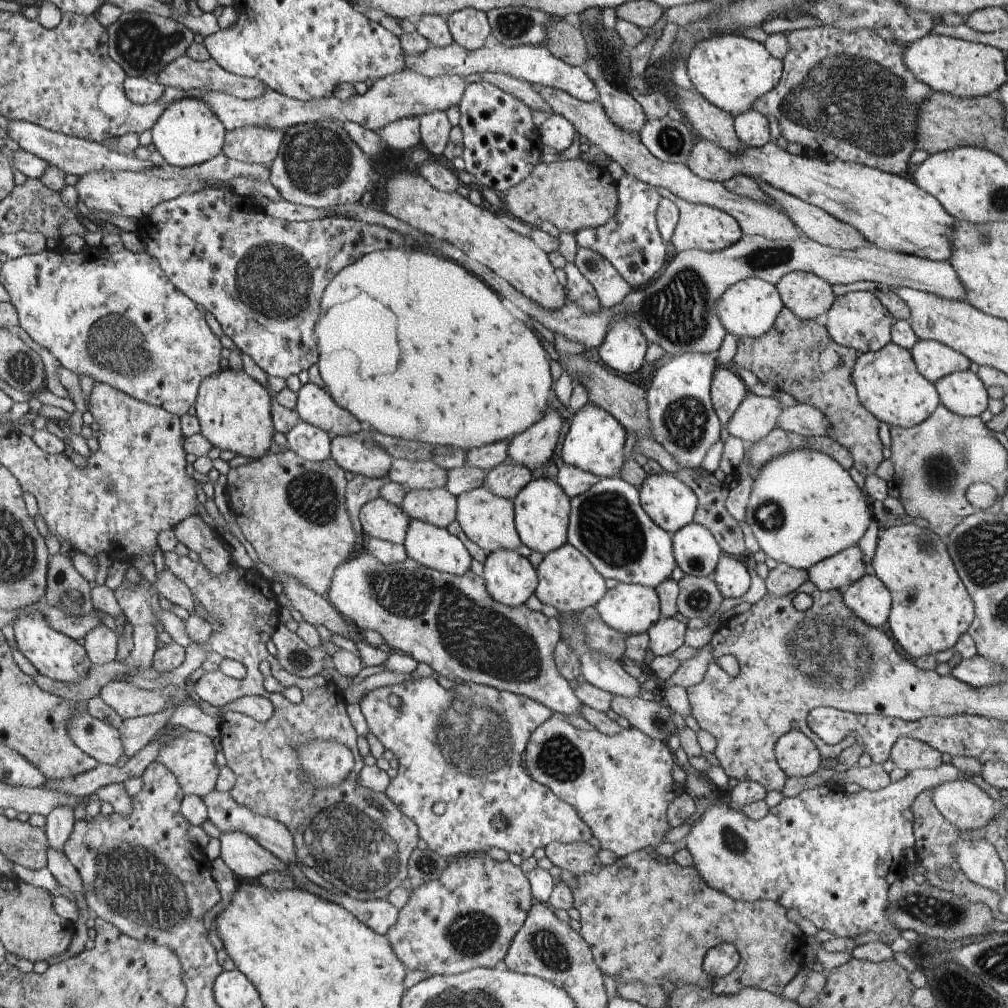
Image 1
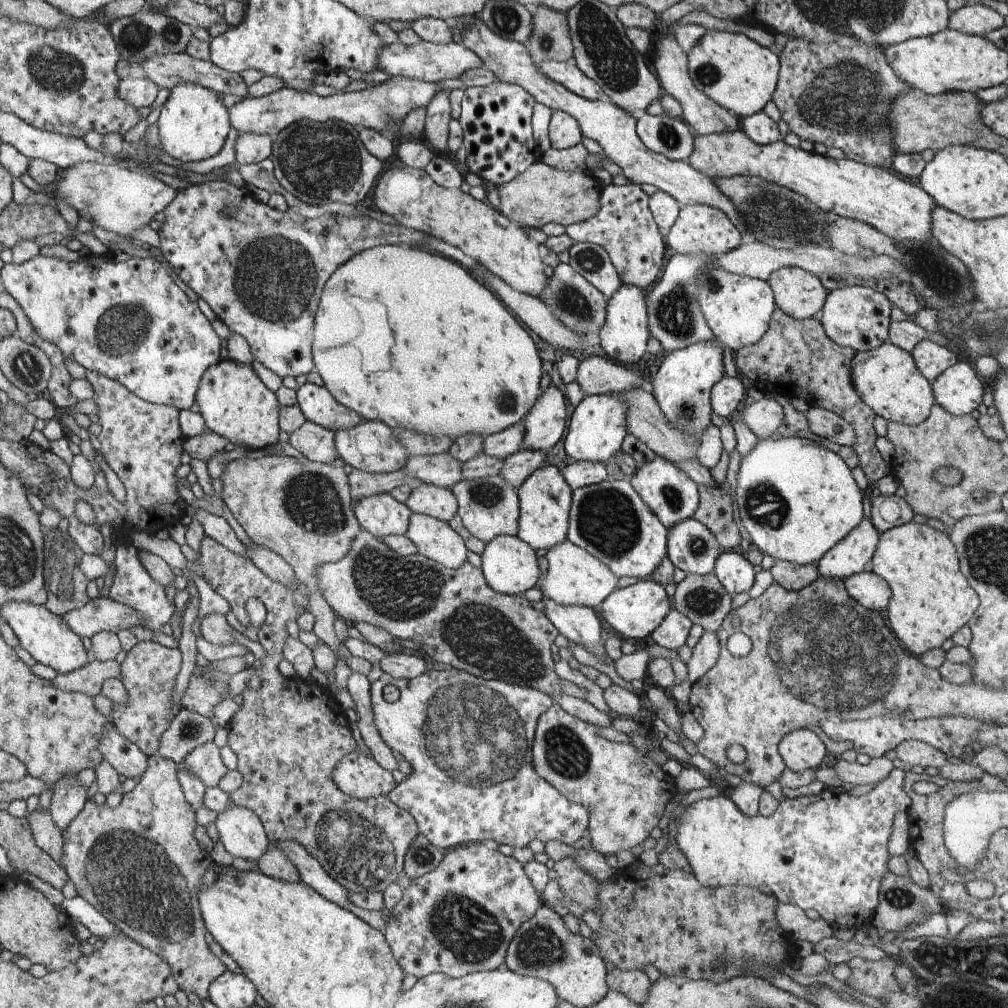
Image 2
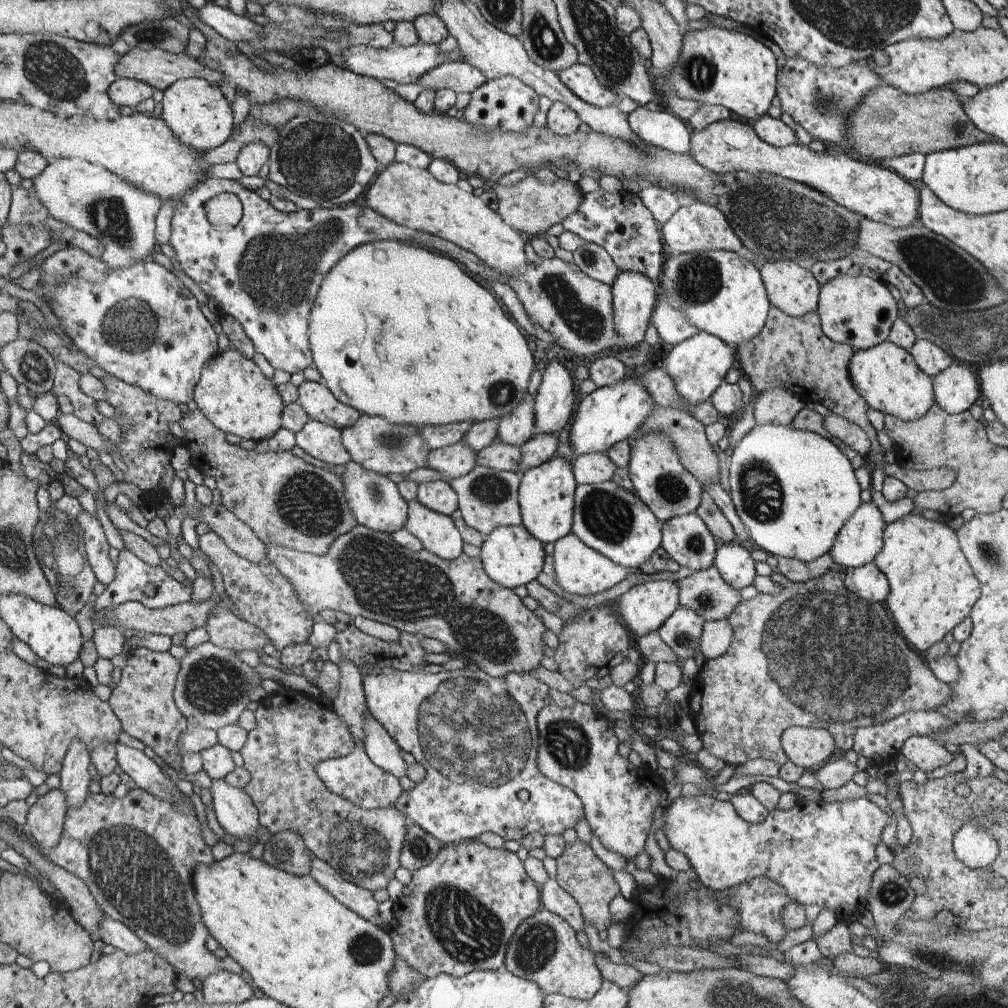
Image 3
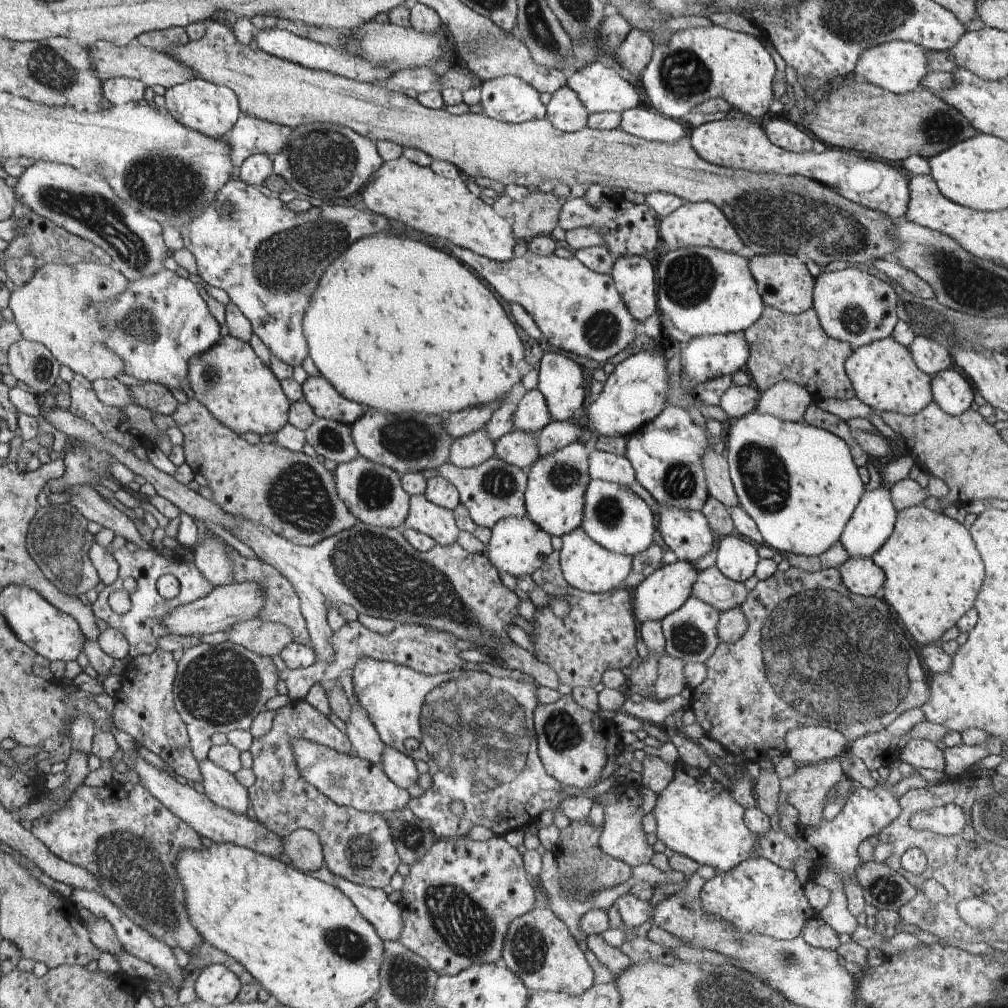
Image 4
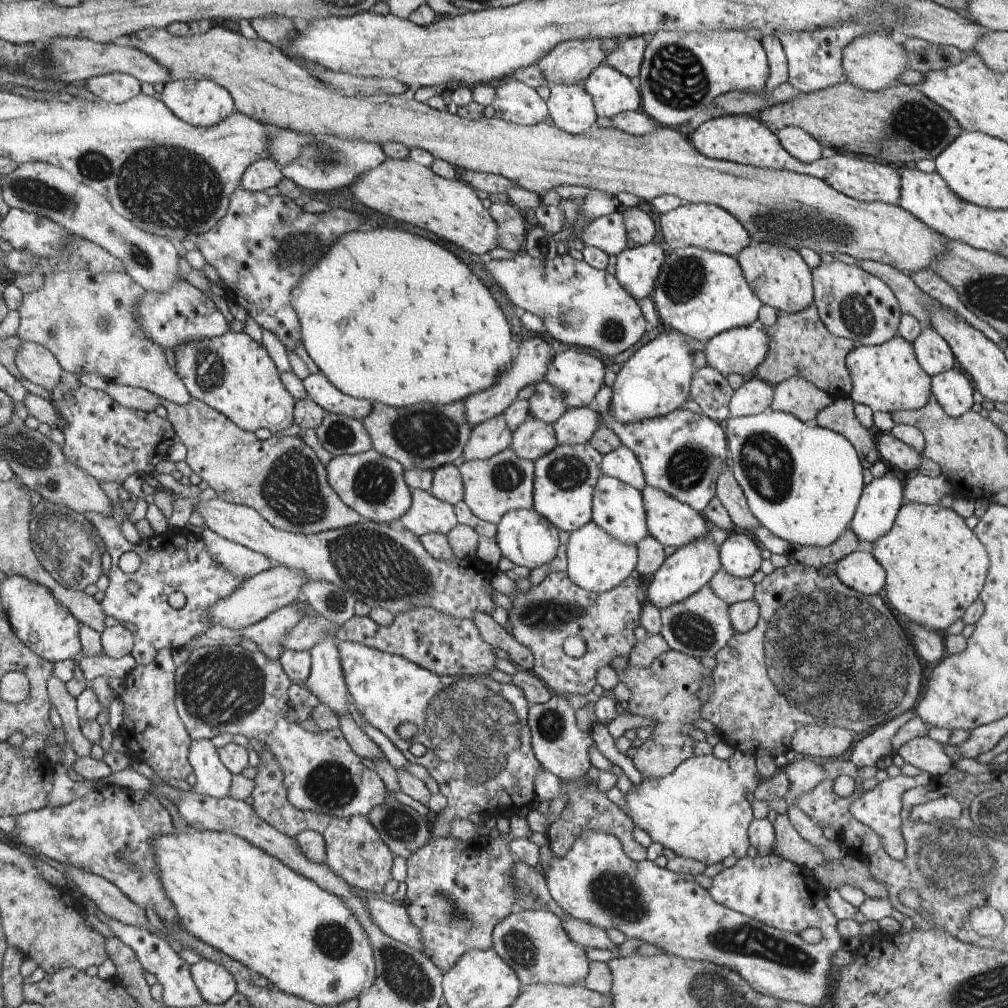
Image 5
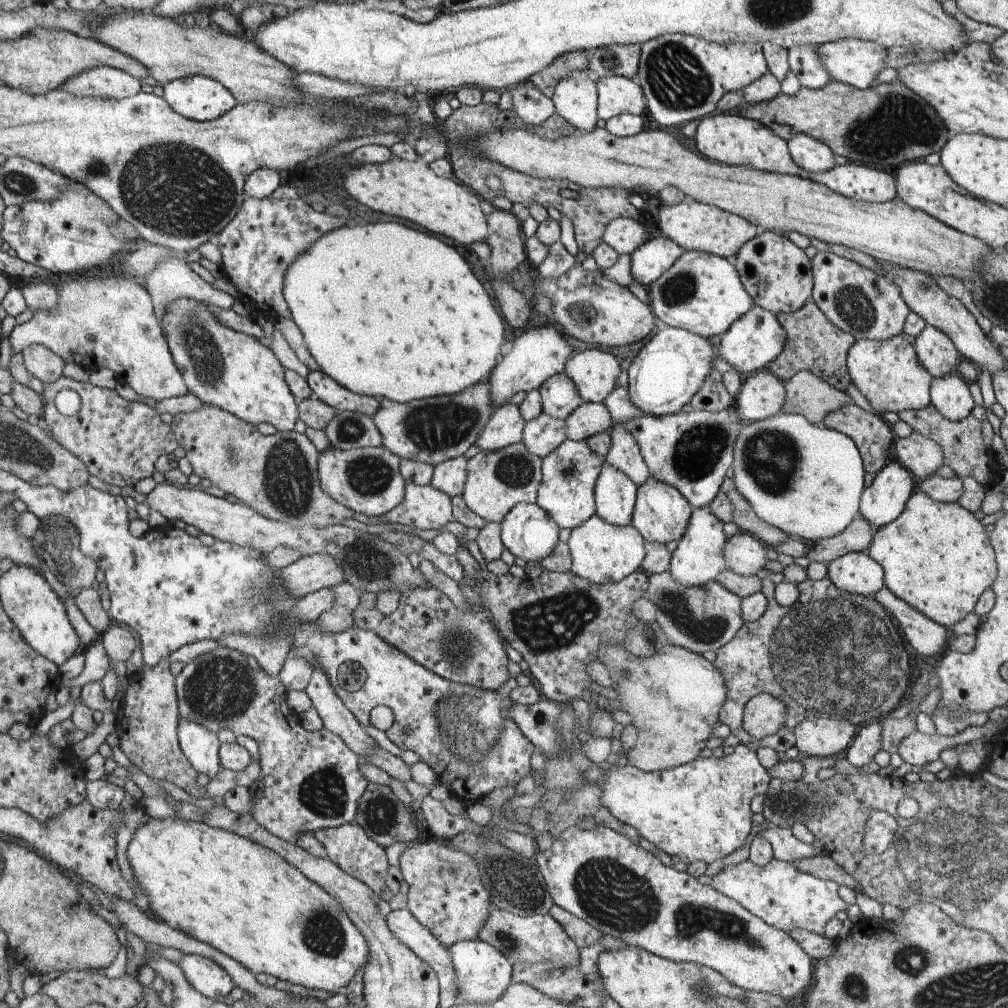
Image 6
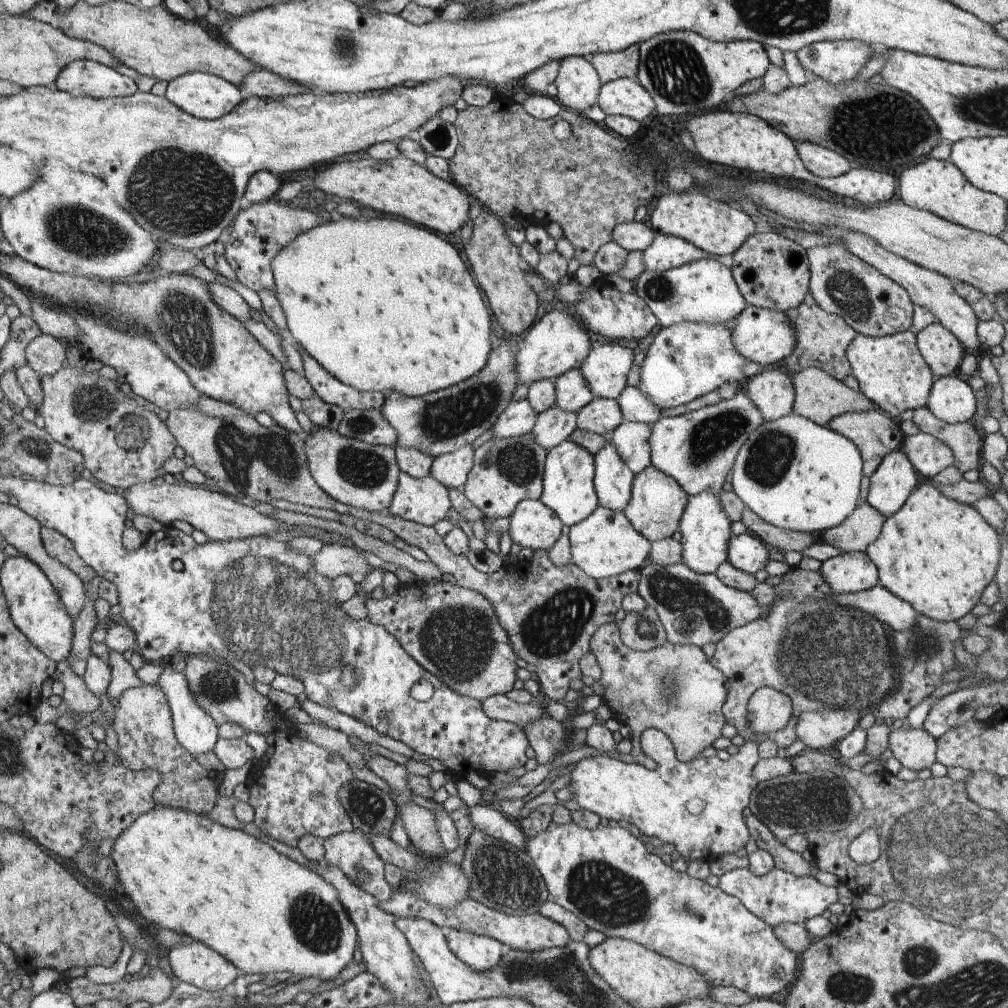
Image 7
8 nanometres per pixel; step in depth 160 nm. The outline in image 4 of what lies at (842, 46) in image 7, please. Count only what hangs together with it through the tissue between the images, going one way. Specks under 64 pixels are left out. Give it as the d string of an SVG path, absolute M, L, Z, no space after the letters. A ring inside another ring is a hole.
M895 40L867 48L858 57L854 77L866 80L874 86L896 93L913 91L928 74L928 50L910 41Z

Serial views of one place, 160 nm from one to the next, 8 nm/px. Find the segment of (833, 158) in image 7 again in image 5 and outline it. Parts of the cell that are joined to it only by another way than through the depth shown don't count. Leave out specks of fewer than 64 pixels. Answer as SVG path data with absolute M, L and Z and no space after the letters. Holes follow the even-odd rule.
M782 127L777 133L784 150L803 163L813 163L822 158L821 144L800 127Z

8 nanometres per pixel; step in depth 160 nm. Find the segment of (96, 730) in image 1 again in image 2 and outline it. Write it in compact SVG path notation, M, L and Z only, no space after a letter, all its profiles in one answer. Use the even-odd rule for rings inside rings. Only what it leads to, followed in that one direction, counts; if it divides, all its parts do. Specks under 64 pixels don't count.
M117 730L108 731L101 737L99 749L104 761L108 761L120 774L133 778L136 782L149 768L149 757L145 752Z

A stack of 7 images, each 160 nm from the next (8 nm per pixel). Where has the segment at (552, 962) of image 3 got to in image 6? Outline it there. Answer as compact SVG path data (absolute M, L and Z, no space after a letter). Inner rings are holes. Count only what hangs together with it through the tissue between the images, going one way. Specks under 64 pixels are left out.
M492 908L486 917L485 923L479 928L478 938L497 948L512 963L523 962L536 964L542 961L552 961L553 967L577 965L579 961L579 948L564 932L549 914L528 914L516 916L511 912Z

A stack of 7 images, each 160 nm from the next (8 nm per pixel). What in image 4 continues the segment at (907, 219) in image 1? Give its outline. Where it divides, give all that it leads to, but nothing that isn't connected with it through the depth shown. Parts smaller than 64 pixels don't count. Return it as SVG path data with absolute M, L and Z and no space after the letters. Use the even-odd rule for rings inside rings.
M715 117L698 125L690 136L691 145L704 160L713 165L746 169L757 173L778 173L792 176L802 175L834 189L840 196L865 207L885 212L891 219L904 217L910 200L909 183L898 168L886 162L869 160L846 152L836 147L827 147L822 153L813 150L803 153L790 151L772 144L764 130L764 124L756 119L743 118L725 119Z

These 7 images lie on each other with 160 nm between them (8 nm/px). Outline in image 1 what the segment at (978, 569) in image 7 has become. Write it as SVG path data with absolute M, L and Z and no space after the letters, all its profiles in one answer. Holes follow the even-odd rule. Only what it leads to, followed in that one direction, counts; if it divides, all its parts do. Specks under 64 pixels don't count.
M909 523L884 529L878 539L871 566L871 573L882 580L891 594L888 628L896 638L898 646L902 646L902 650L910 658L936 655L955 646L958 639L967 632L975 617L974 601L956 572L953 560L948 554L946 540L939 537L930 527Z

